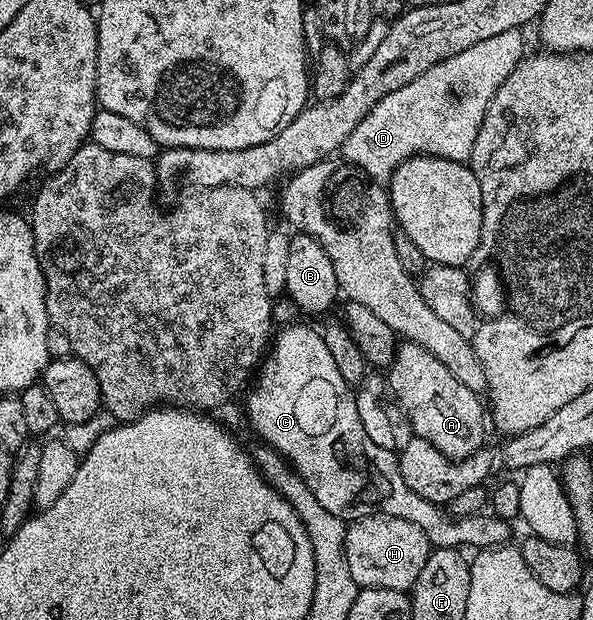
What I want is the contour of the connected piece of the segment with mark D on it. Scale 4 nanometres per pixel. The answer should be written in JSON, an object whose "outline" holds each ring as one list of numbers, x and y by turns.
{"outline":[[517,28,494,34,494,38,486,38,470,50,438,62,402,90,382,98,344,140,343,159,361,168,374,182,391,180,394,170,411,156,471,161,474,138,478,138,490,98,498,94,498,86,526,55,524,34]]}

